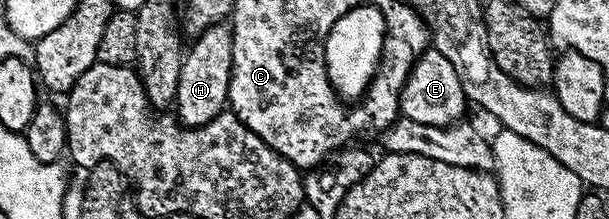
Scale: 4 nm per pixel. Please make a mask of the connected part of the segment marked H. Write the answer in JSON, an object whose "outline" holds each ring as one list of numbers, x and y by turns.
{"outline":[[227,24,211,25,195,38,192,50,183,54,178,75,178,89,174,102,174,113,180,124,189,127,210,123,218,114,225,112,228,105,228,87,232,78,232,30]]}

